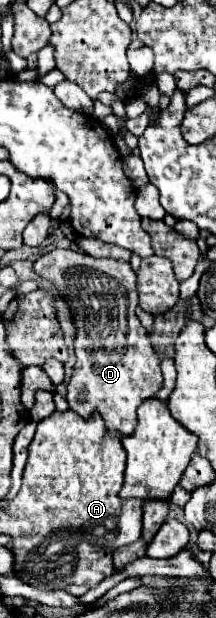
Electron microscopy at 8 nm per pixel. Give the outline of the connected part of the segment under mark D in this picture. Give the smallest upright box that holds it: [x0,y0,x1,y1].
[46,250,162,436]

